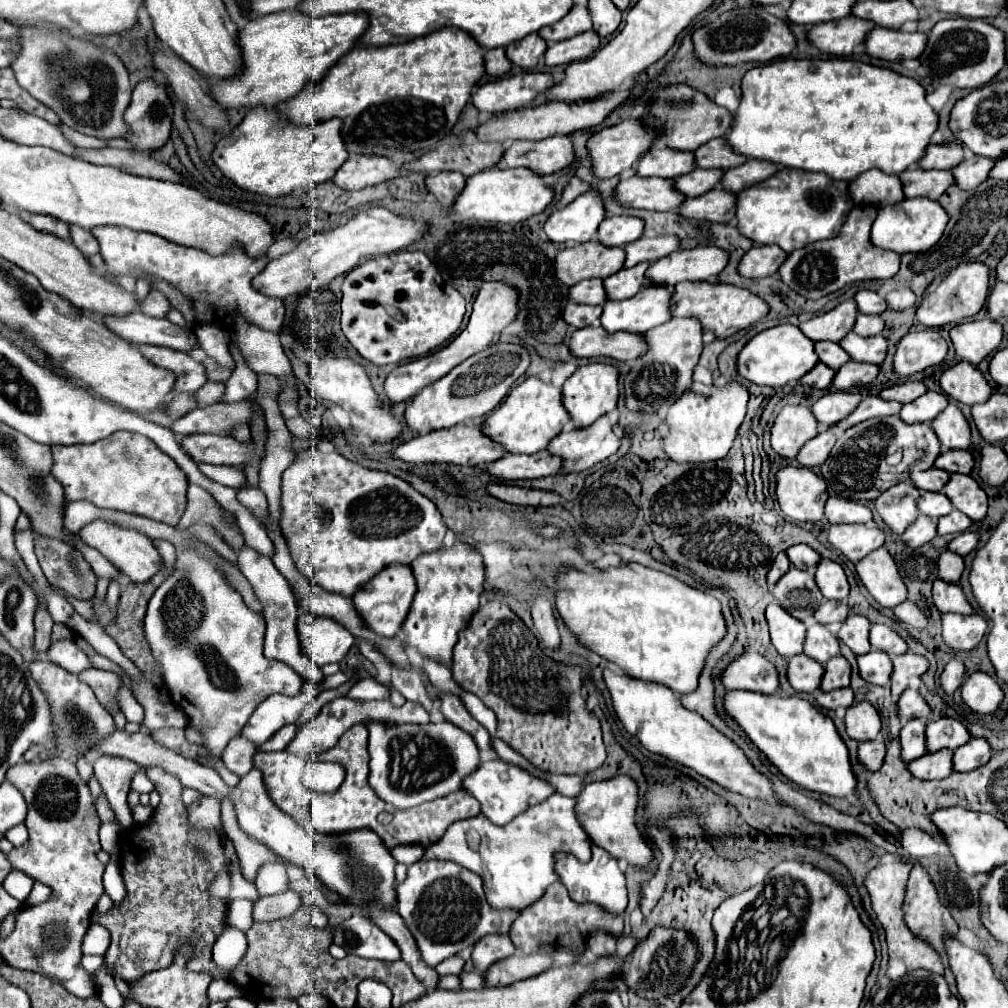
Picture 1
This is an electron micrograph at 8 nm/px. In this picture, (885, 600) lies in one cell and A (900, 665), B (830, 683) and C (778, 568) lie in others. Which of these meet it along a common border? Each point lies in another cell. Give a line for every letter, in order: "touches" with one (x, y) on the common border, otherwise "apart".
A: apart
B: apart
C: apart

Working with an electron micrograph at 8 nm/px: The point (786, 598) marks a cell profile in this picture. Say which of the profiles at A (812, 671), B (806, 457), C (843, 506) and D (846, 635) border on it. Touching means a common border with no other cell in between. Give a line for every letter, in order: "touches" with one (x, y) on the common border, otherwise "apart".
A: apart
B: apart
C: apart
D: apart

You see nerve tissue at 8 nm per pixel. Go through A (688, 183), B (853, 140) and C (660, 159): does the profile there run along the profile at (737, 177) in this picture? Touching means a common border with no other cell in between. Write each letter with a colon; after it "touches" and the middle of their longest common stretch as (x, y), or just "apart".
A: touches (721, 177)
B: touches (765, 160)
C: apart

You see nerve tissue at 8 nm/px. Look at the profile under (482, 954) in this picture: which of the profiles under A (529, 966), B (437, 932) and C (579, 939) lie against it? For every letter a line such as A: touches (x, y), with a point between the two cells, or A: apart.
A: touches (499, 960)
B: touches (490, 934)
C: touches (512, 942)

